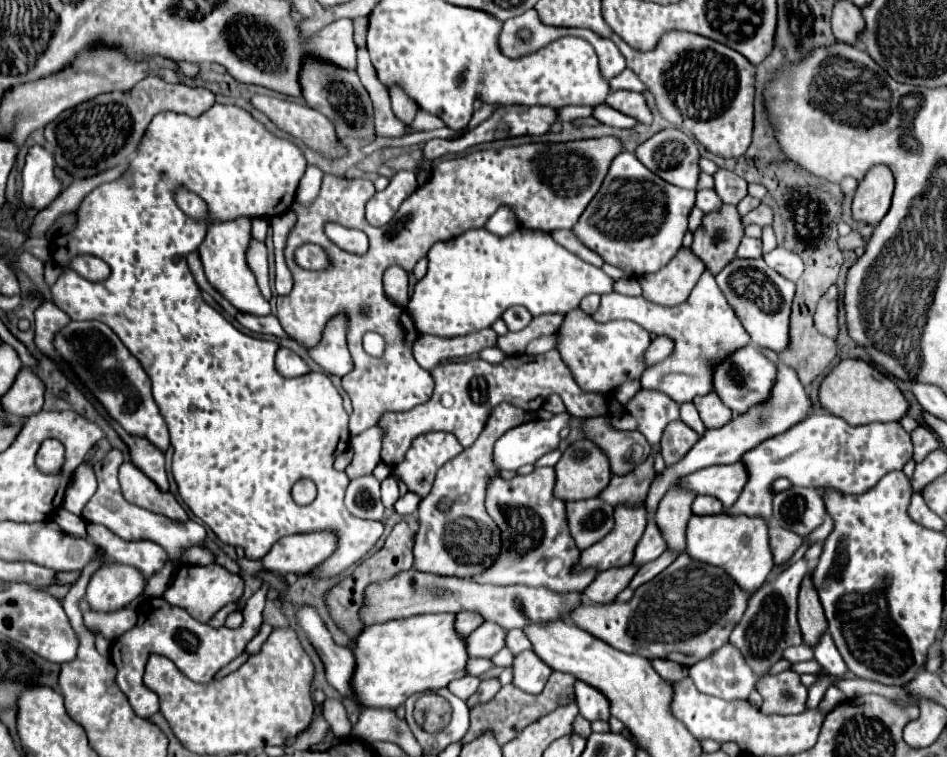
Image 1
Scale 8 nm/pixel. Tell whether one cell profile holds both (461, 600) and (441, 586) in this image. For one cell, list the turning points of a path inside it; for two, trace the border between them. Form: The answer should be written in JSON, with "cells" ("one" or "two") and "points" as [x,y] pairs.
{"cells":"one","points":[[460,589]]}

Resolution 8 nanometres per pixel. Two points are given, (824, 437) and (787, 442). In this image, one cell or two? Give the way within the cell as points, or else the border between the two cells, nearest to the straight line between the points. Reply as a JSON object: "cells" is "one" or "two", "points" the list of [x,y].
{"cells":"one","points":[[806,435]]}

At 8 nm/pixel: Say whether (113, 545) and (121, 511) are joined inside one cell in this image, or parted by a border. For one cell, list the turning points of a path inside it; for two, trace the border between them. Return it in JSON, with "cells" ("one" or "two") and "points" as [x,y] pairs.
{"cells":"two","points":[[87,524],[103,525],[124,541],[150,540],[158,543],[160,547],[167,551],[169,559]]}

